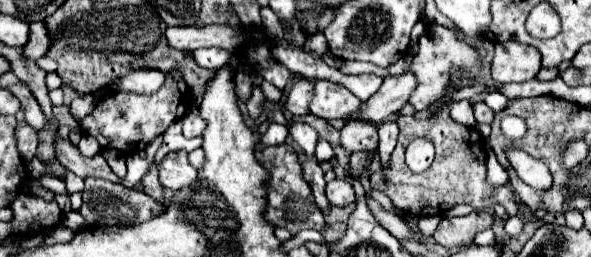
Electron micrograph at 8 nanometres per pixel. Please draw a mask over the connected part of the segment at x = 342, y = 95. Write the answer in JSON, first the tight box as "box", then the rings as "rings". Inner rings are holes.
{"box":[310,80,362,118],"rings":[[[316,80],[314,98],[310,102],[310,112],[322,118],[346,118],[350,112],[360,108],[362,100],[348,92],[342,84],[330,80]]]}

